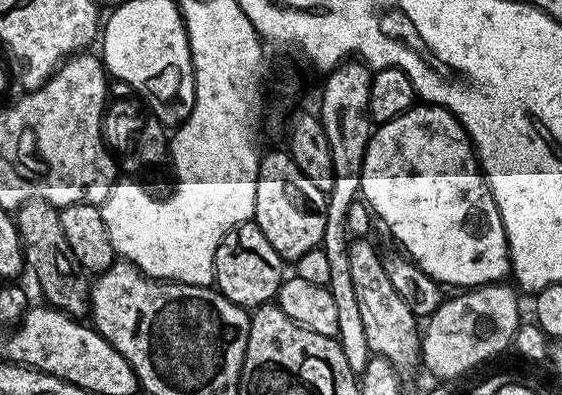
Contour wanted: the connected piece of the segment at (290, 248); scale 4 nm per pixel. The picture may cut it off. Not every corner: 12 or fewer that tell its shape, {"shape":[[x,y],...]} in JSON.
{"shape":[[286,150],[259,160],[253,222],[285,261],[325,237],[327,196]]}

